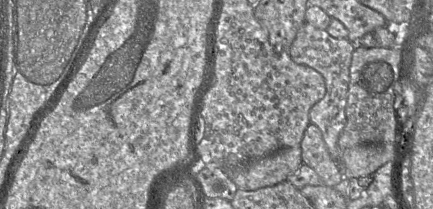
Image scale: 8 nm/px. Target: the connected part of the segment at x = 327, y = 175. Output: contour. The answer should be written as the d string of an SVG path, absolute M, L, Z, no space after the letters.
M310 123L307 126L300 145L303 164L313 168L324 185L334 187L342 181L341 166L332 159L316 125Z

